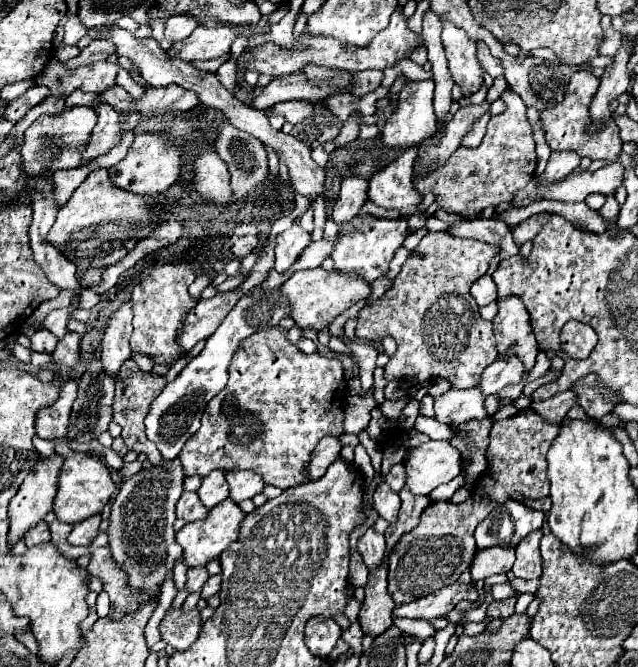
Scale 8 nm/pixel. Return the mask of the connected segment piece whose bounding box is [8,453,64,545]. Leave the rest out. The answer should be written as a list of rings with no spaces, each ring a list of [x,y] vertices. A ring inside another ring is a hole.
[[[54,453],[50,457],[40,457],[38,463],[34,465],[34,471],[30,475],[26,475],[22,487],[18,489],[18,493],[10,501],[10,507],[8,507],[8,513],[10,513],[10,533],[8,533],[8,539],[10,539],[12,545],[18,539],[22,539],[24,533],[30,527],[34,527],[38,521],[42,521],[48,511],[52,511],[52,503],[54,503],[54,497],[56,497],[56,491],[58,491],[58,475],[60,475],[62,463],[64,463],[64,457],[58,455],[58,453]]]

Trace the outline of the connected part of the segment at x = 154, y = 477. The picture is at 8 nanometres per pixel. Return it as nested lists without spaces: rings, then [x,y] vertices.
[[[178,459],[164,461],[160,467],[144,469],[122,483],[116,495],[110,515],[110,543],[116,563],[128,573],[130,587],[144,591],[160,591],[164,577],[172,571],[176,557],[182,555],[182,547],[176,543],[176,531],[172,529],[176,513],[174,507],[182,495],[184,471]]]

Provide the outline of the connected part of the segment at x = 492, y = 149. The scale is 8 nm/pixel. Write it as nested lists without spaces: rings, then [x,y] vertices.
[[[510,89],[504,91],[502,101],[508,105],[508,109],[502,115],[490,119],[488,133],[480,147],[460,147],[442,167],[438,167],[438,171],[432,171],[422,179],[414,179],[414,189],[420,193],[432,191],[436,195],[436,203],[444,207],[446,213],[476,219],[482,209],[510,201],[514,193],[526,187],[526,183],[534,177],[536,151],[532,129],[526,119],[526,105],[520,95]]]

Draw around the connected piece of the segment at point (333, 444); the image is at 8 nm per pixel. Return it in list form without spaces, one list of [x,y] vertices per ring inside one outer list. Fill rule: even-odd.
[[[324,437],[316,451],[314,451],[314,457],[308,465],[308,477],[310,479],[318,479],[326,473],[326,469],[340,457],[340,451],[342,451],[342,443],[338,441],[338,437]]]

